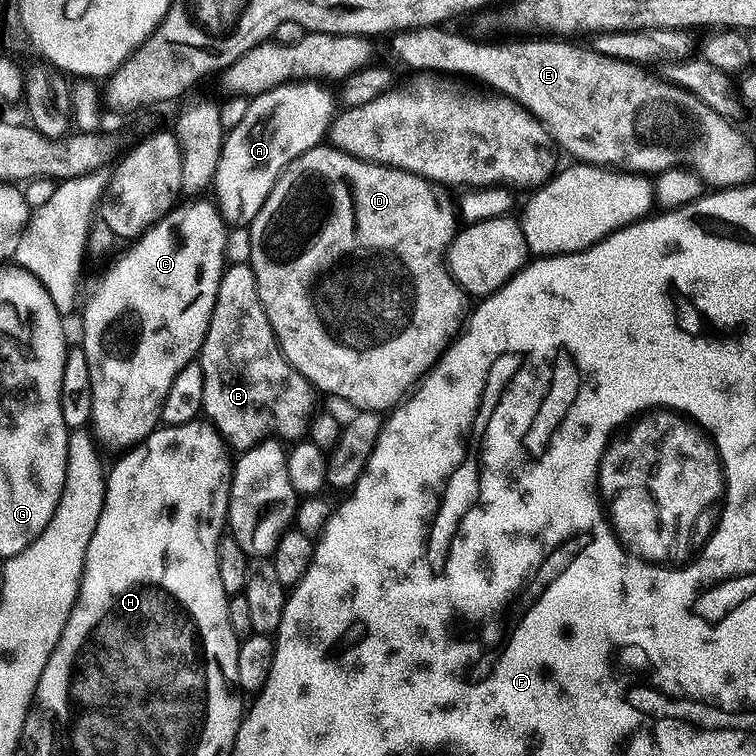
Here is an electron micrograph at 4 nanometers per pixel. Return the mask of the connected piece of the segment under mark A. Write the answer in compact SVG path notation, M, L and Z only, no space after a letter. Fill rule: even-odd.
M305 79L259 93L249 99L242 122L227 129L216 167L214 200L229 225L251 225L284 169L329 135L338 109L323 87L327 88L323 83Z

